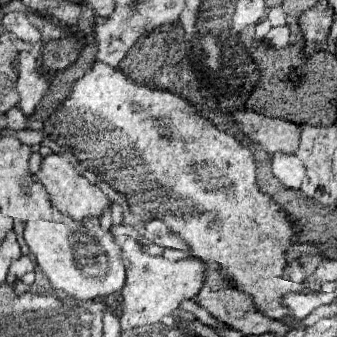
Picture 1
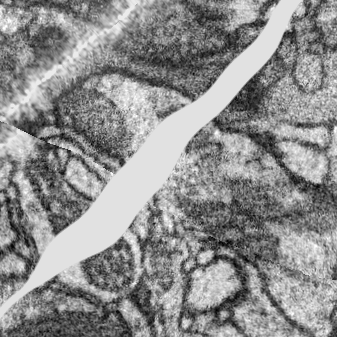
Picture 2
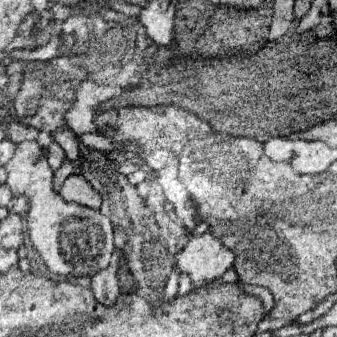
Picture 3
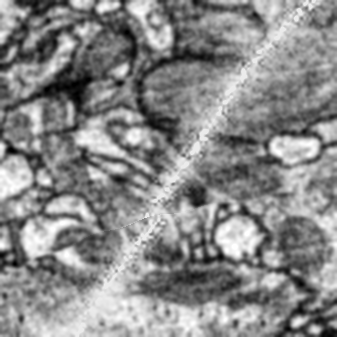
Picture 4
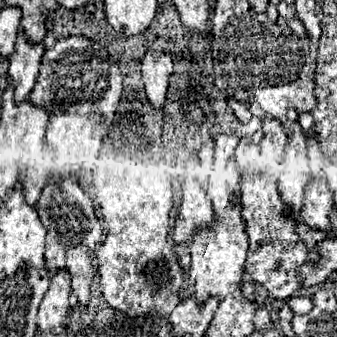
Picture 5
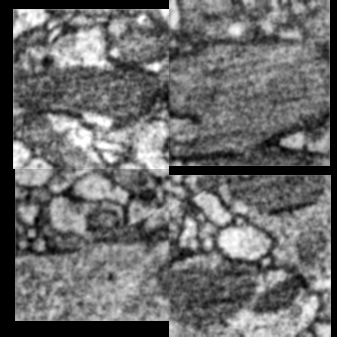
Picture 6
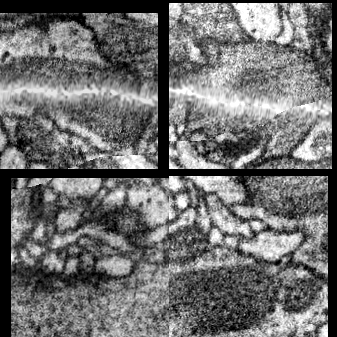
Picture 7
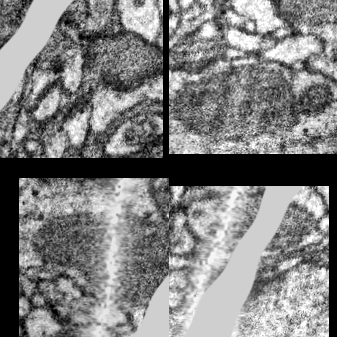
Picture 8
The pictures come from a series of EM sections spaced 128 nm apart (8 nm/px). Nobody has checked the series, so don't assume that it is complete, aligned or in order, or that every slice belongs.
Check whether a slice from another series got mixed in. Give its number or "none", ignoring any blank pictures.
5

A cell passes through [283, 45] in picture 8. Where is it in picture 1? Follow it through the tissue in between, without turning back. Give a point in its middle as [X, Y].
[155, 287]

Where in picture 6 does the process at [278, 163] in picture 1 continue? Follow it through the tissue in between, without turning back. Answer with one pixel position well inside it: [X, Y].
[316, 139]

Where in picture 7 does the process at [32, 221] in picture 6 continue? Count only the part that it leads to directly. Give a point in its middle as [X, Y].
[67, 220]

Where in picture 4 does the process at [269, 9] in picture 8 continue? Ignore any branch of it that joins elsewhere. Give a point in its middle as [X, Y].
[92, 135]

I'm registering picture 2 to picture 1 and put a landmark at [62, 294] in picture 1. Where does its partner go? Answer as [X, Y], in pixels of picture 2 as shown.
[72, 298]

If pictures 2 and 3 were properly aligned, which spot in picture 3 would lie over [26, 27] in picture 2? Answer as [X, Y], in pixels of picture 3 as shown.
[55, 39]

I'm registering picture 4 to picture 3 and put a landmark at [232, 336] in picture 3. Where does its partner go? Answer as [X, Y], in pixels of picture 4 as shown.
[249, 324]

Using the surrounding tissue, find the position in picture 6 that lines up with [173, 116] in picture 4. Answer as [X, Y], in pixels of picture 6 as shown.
[169, 106]

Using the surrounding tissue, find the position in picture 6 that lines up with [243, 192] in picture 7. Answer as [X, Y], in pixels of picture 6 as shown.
[237, 186]

